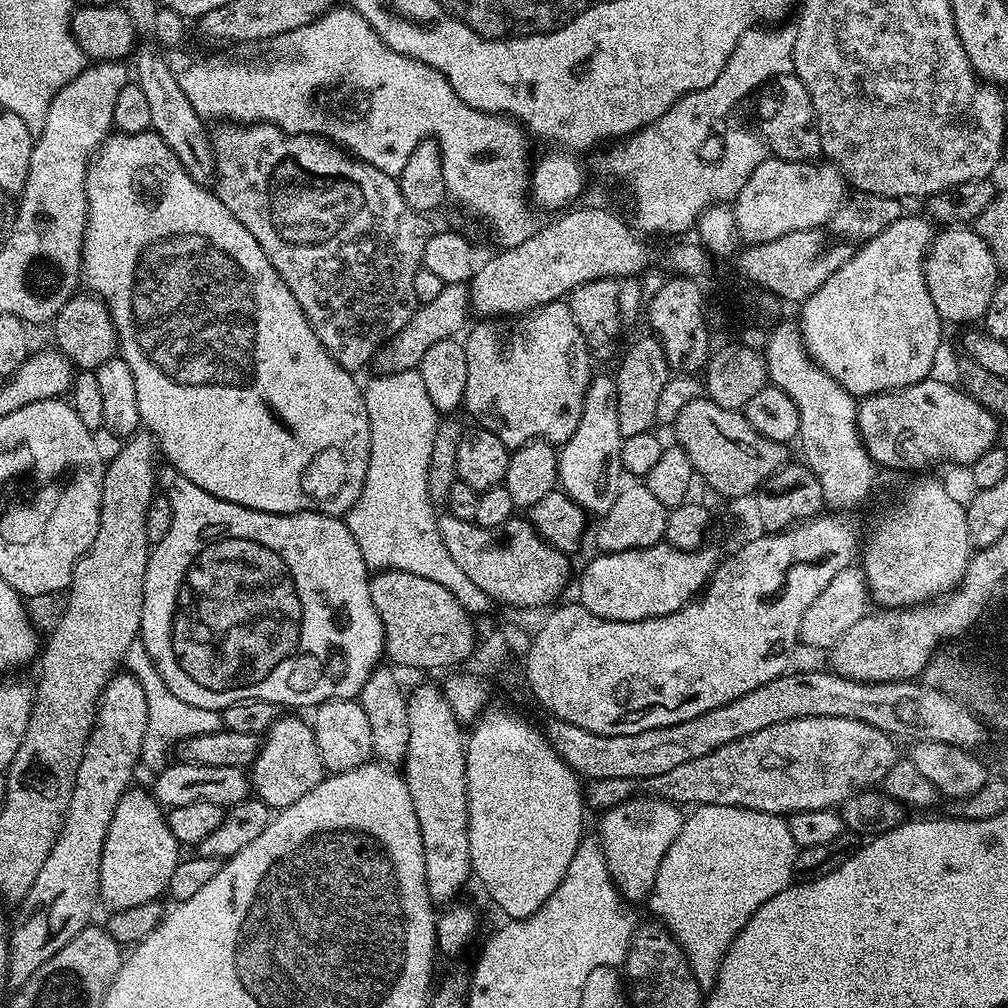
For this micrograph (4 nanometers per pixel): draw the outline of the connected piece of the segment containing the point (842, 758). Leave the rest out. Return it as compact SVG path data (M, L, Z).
M807 716L766 726L766 730L758 730L746 738L738 738L726 746L718 746L718 750L710 754L702 754L702 758L690 758L690 762L682 762L682 766L666 770L666 774L654 774L654 778L646 782L646 788L651 795L670 800L677 806L738 806L773 814L835 809L843 805L848 797L861 790L871 789L883 781L890 766L897 762L896 744L897 741L887 732L861 720Z

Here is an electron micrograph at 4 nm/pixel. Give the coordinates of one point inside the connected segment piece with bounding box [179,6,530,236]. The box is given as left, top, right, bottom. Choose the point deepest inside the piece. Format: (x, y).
(334, 77)

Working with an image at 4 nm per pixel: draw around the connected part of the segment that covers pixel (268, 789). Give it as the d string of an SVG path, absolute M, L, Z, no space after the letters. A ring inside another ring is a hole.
M296 714L284 715L268 727L260 753L250 765L250 788L255 799L266 802L274 810L288 808L298 802L302 794L310 794L310 790L314 790L314 786L318 786L326 775L311 723L307 719L299 720Z

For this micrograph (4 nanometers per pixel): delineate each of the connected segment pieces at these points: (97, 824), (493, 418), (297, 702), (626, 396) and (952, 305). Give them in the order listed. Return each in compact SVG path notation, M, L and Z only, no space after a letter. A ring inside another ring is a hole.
M116 674L113 675L112 679L108 681L108 685L104 687L104 693L100 695L100 705L98 706L98 710L96 711L96 721L94 722L94 726L92 727L92 733L90 734L90 738L86 742L86 750L82 754L82 762L78 766L78 778L74 778L74 794L70 794L70 806L66 810L66 818L62 822L62 830L58 834L58 838L54 842L54 850L50 850L50 858L46 858L45 864L42 866L42 870L38 870L38 878L34 878L34 886L30 886L30 890L26 894L26 898L19 905L18 911L20 913L17 914L16 920L14 916L14 923L10 928L10 937L9 937L9 967L8 967L8 987L9 989L15 990L21 988L23 984L25 984L30 978L30 974L34 974L34 970L38 970L38 966L42 966L42 962L46 962L50 958L54 958L54 954L58 954L58 950L62 950L62 946L66 946L66 942L70 942L70 938L74 938L74 934L78 934L86 927L89 927L90 921L88 920L92 916L92 907L95 904L98 904L98 897L100 894L100 867L102 866L102 846L106 842L106 830L110 830L110 818L114 818L114 810L118 806L118 802L122 798L122 794L127 792L130 785L133 783L132 775L135 774L136 768L138 769L138 765L140 764L140 755L142 754L142 742L146 738L146 718L148 717L148 711L146 710L146 694L142 691L142 686L138 682L136 678L133 676L129 676L127 674Z
M555 300L522 316L484 318L476 323L480 324L473 323L462 340L467 369L463 407L468 407L469 414L476 419L473 421L479 427L490 430L490 434L498 434L509 450L521 448L531 440L549 440L552 444L563 446L570 434L578 430L578 418L582 418L588 383L594 375L593 357L567 303Z
M179 483L166 489L170 510L174 510L174 522L170 522L166 538L162 538L162 542L158 542L148 553L139 634L170 694L174 694L174 698L182 698L182 702L190 702L190 706L202 706L202 710L215 712L230 706L230 702L239 702L241 698L262 698L277 706L285 704L288 710L300 710L296 708L311 709L317 704L325 704L327 700L359 697L366 678L370 678L385 655L384 631L378 610L374 610L374 602L370 598L368 563L362 558L362 550L358 550L358 542L354 542L354 534L350 534L347 523L341 517L327 516L321 512L259 512L214 498L214 494L202 490L202 486Z
M647 334L636 340L628 348L620 369L614 372L616 382L616 405L618 406L618 430L621 437L653 431L656 424L656 407L662 394L662 386L666 386L670 369L666 362L666 354L662 350L659 339Z
M948 226L943 230L937 231L932 238L932 244L928 247L928 252L924 255L924 282L928 287L930 292L930 298L934 298L934 306L938 310L938 314L940 315L941 321L947 322L948 320L952 324L968 324L964 326L972 326L975 322L983 321L984 315L986 314L986 306L990 304L990 297L993 296L994 290L996 289L998 283L998 269L996 267L996 260L994 254L988 248L986 242L977 234L977 232L973 231L971 227L968 226Z

